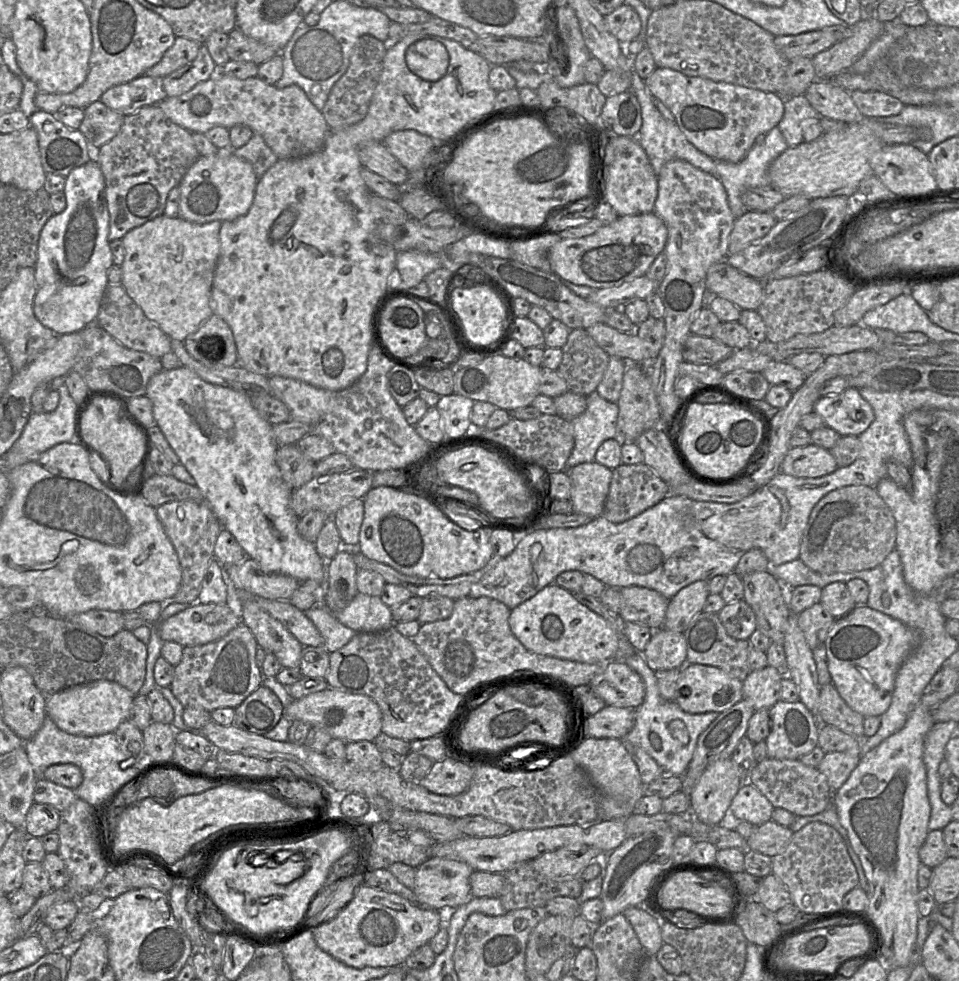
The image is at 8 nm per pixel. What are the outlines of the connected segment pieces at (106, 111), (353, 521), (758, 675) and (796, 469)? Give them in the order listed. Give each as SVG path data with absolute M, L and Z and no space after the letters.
M97 100L84 109L84 119L79 130L92 150L97 150L118 134L124 118L124 115Z
M355 499L340 508L332 519L339 531L342 548L354 550L359 544L359 532L364 518L363 499Z
M767 666L754 670L743 681L743 699L755 710L770 709L780 700L783 670Z
M810 443L790 447L783 459L781 472L798 478L818 478L831 474L837 468L829 450Z

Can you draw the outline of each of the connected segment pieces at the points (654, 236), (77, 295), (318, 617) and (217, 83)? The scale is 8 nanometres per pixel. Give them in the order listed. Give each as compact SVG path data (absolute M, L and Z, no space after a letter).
M654 212L619 216L591 235L561 239L550 248L549 262L552 272L562 281L595 289L620 286L647 273L655 258L664 251L667 237L664 221Z
M95 160L74 168L64 187L66 208L53 214L43 226L38 240L37 261L35 264L36 295L33 312L38 321L57 335L81 332L97 320L104 292L109 285L108 270L113 265L110 248L109 210L105 197L105 178Z
M322 605L312 607L304 613L319 630L324 639L324 648L329 653L341 649L357 634L340 623L335 615Z
M215 74L211 79L197 84L180 96L166 97L158 106L172 122L192 133L206 134L217 126L230 129L240 124L247 125L254 134L262 136L278 159L300 158L321 150L331 132L322 112L308 99L302 88L290 85L279 89L275 85L265 83L258 77L238 79L224 74Z

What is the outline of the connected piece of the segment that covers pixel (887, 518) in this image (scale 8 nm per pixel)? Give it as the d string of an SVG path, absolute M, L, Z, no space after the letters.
M845 486L826 494L812 509L802 536L799 559L820 574L870 570L895 548L896 523L876 489Z

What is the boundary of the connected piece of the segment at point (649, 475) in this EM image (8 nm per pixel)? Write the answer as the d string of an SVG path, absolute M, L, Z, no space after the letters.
M645 463L633 465L620 464L620 466L612 471L610 490L602 513L612 523L622 523L638 516L670 494L669 486Z

